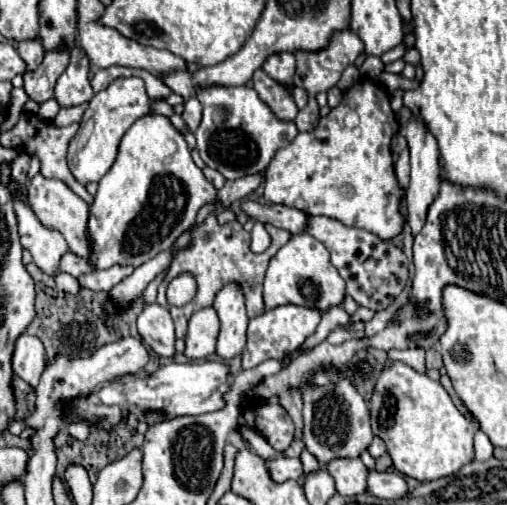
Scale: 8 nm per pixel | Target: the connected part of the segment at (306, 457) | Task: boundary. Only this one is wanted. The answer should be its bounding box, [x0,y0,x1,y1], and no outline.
[300,449,322,475]

